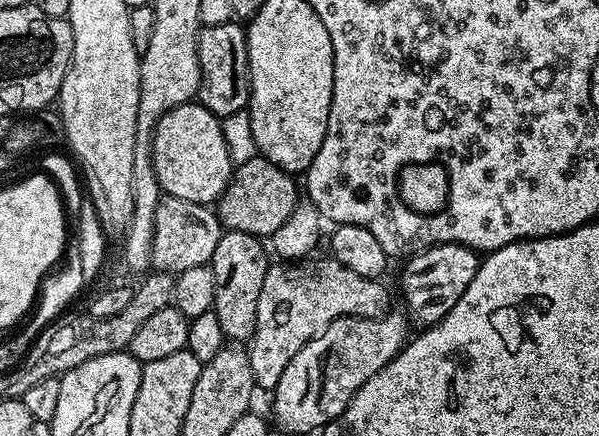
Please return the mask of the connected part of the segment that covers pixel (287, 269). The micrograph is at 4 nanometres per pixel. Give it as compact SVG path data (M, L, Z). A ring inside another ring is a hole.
M326 256L320 261L302 259L267 266L257 300L255 333L249 340L253 379L260 390L275 390L285 367L289 367L289 359L338 317L382 317L392 308L391 293L382 280L357 275L334 256Z

